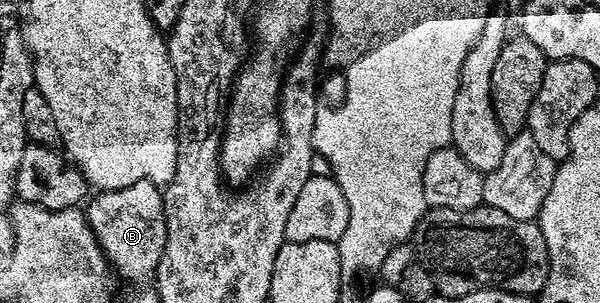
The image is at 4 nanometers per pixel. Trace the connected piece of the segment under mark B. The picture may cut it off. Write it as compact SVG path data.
M139 181L130 183L130 187L105 189L95 195L97 197L92 202L87 202L86 216L109 266L130 281L144 281L147 277L149 280L166 247L166 215L161 186L152 181Z

